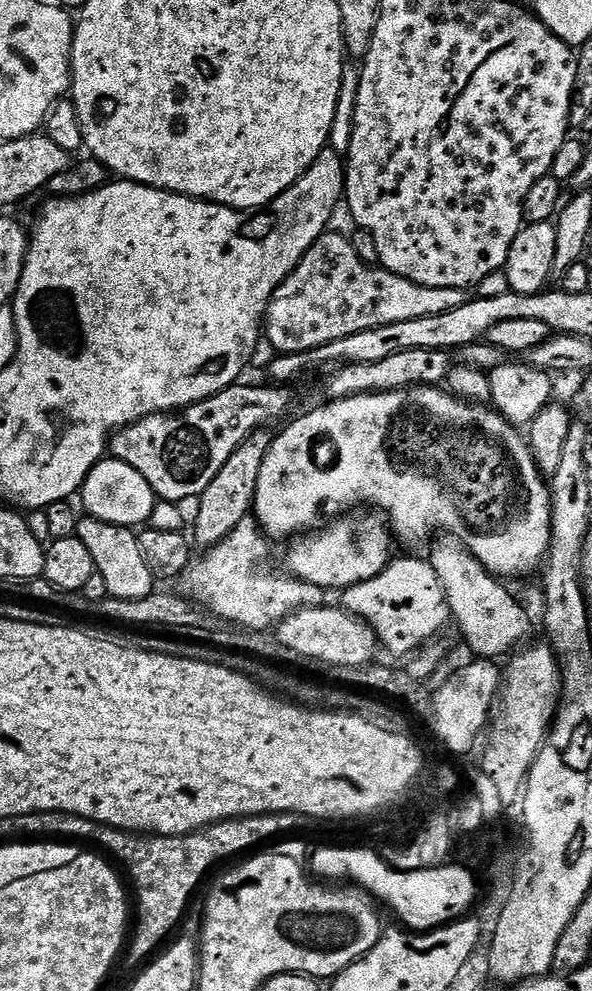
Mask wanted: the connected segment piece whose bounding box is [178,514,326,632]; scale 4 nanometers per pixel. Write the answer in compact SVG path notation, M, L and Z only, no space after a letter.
M250 514L238 522L238 526L230 533L226 539L209 549L203 556L189 565L187 571L182 575L178 586L181 593L193 603L198 602L199 607L215 616L230 622L232 625L245 631L265 632L279 627L280 623L288 616L300 612L306 608L321 608L325 605L325 589L314 586L313 583L306 583L290 574L274 574L265 568L264 559L268 556L268 538L261 528L260 523L254 514Z

